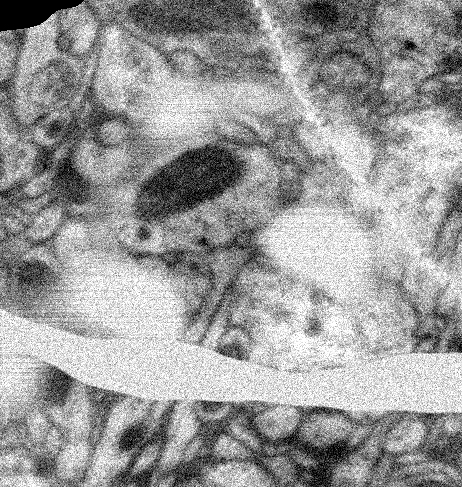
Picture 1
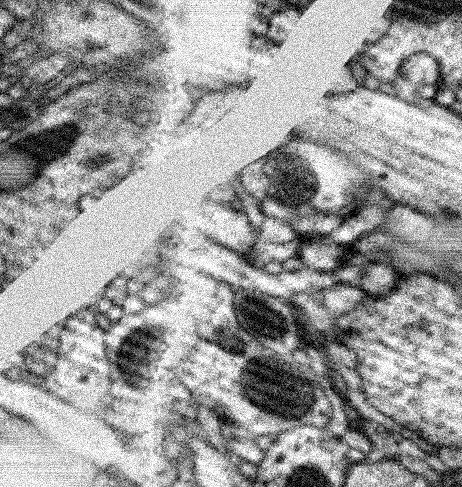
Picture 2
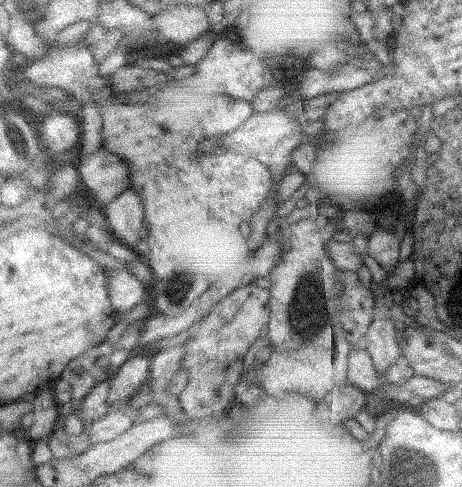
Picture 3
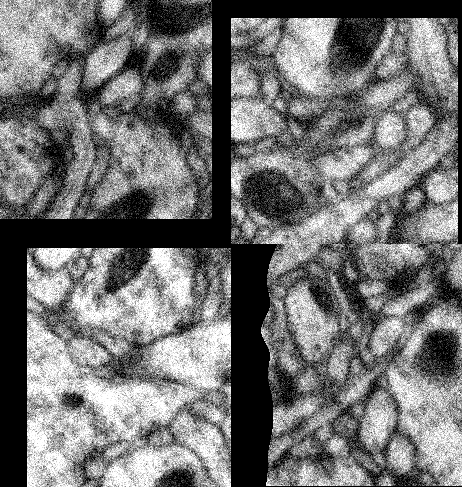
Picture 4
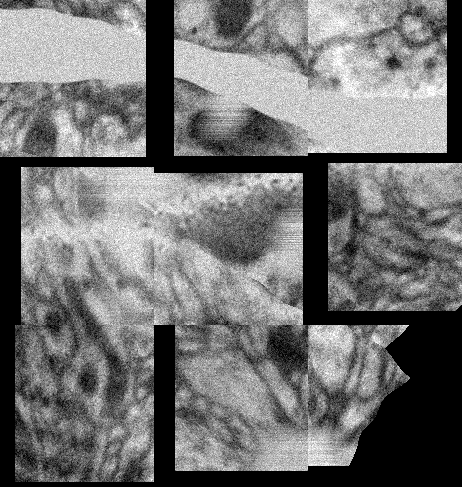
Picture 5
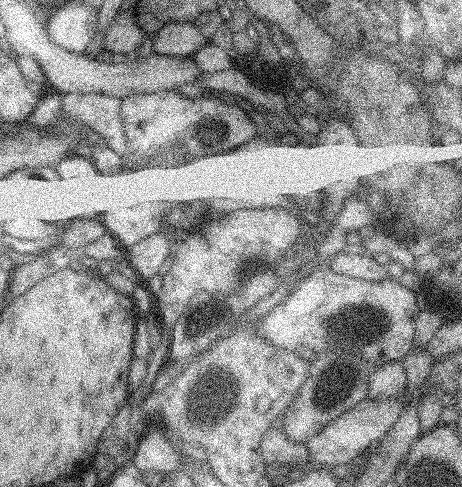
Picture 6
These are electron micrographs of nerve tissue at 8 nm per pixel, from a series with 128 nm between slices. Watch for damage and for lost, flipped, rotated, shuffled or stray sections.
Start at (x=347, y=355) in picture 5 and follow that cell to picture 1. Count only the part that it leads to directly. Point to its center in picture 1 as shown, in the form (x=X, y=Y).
(x=322, y=432)

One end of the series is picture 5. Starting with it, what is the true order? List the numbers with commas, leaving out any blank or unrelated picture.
5, 4, 1, 3, 6, 2

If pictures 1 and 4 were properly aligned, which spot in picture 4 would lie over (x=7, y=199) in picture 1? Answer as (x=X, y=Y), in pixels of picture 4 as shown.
(x=378, y=225)

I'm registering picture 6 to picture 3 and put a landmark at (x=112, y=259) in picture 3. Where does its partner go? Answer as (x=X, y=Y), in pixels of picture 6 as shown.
(x=130, y=300)

